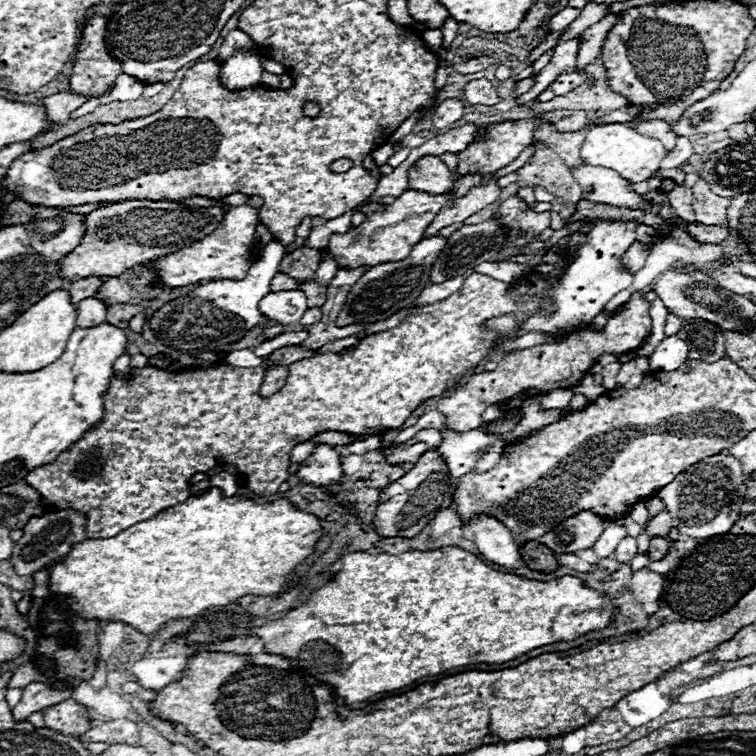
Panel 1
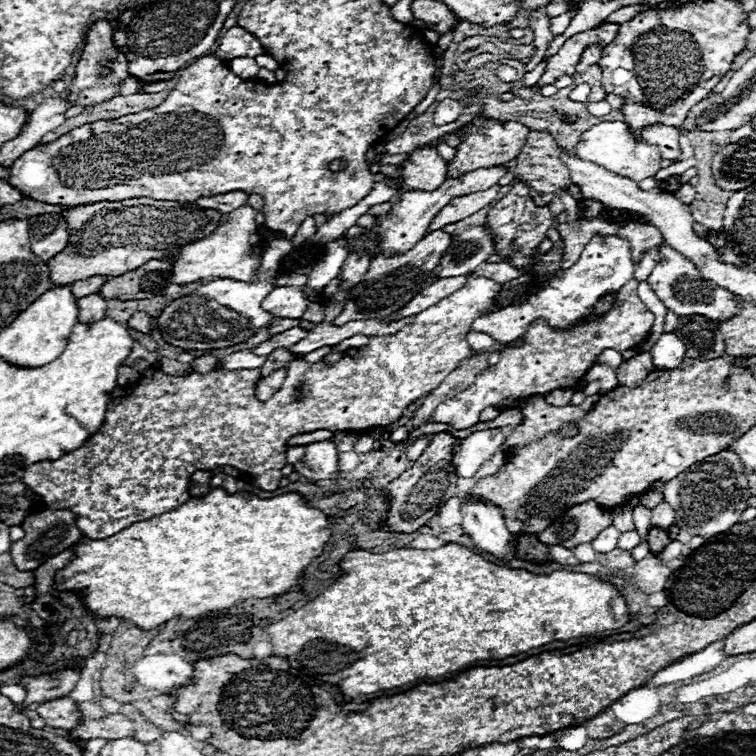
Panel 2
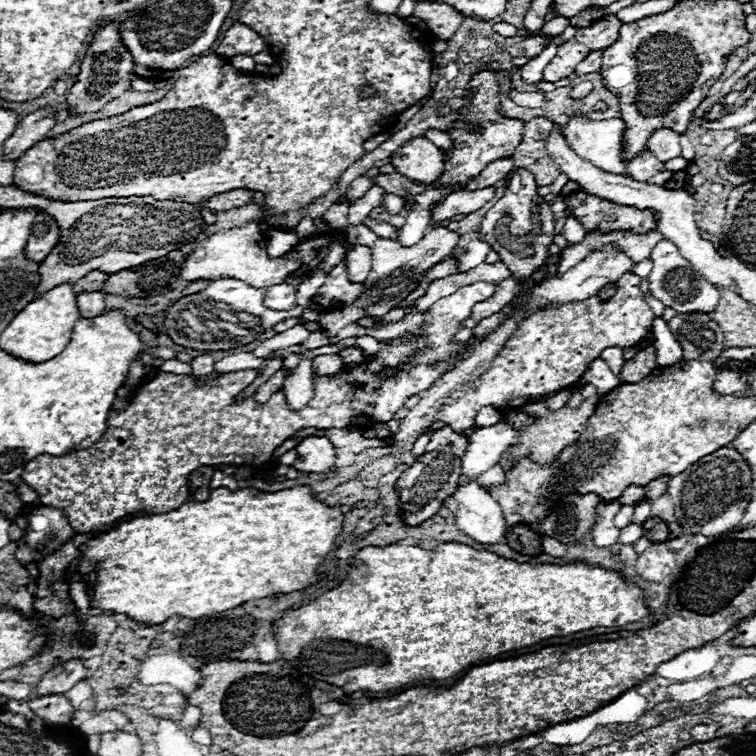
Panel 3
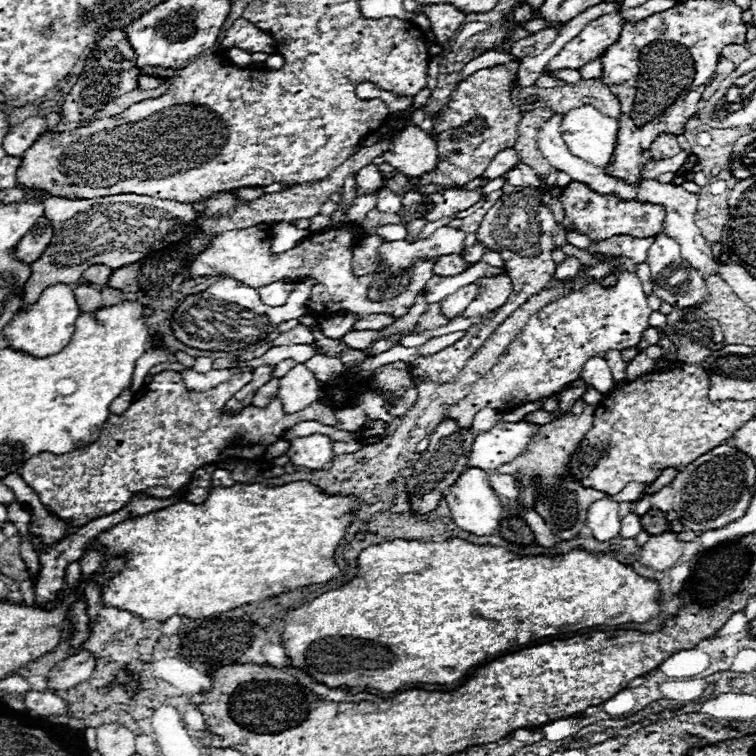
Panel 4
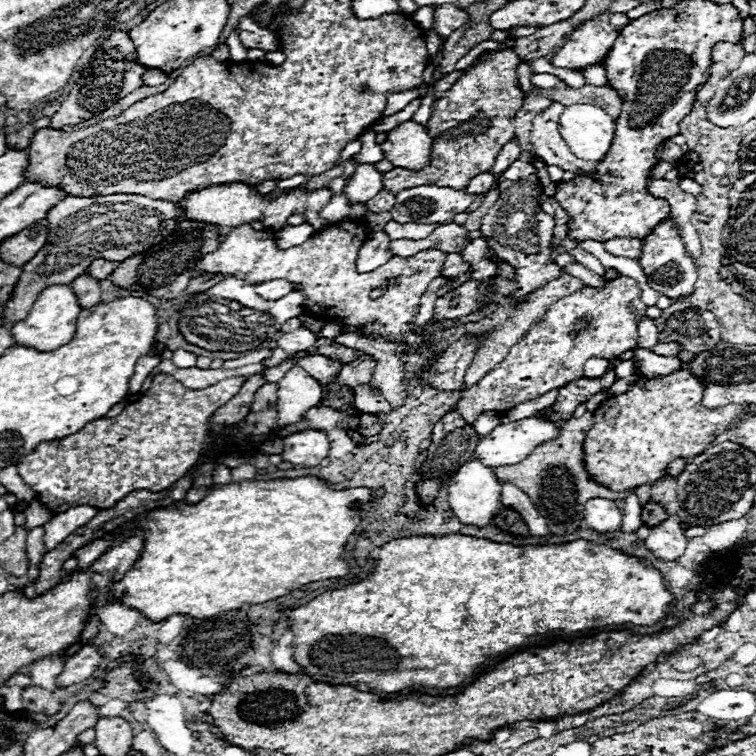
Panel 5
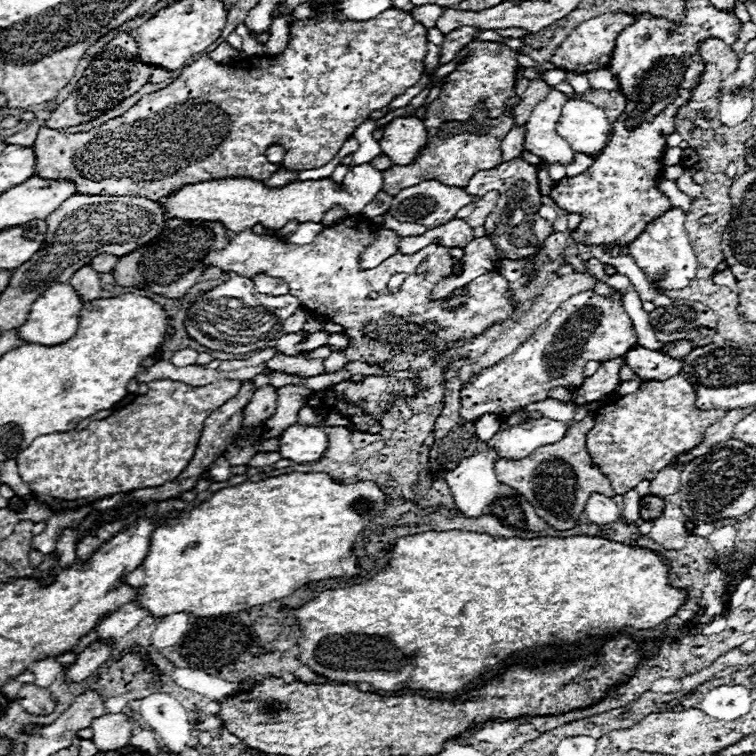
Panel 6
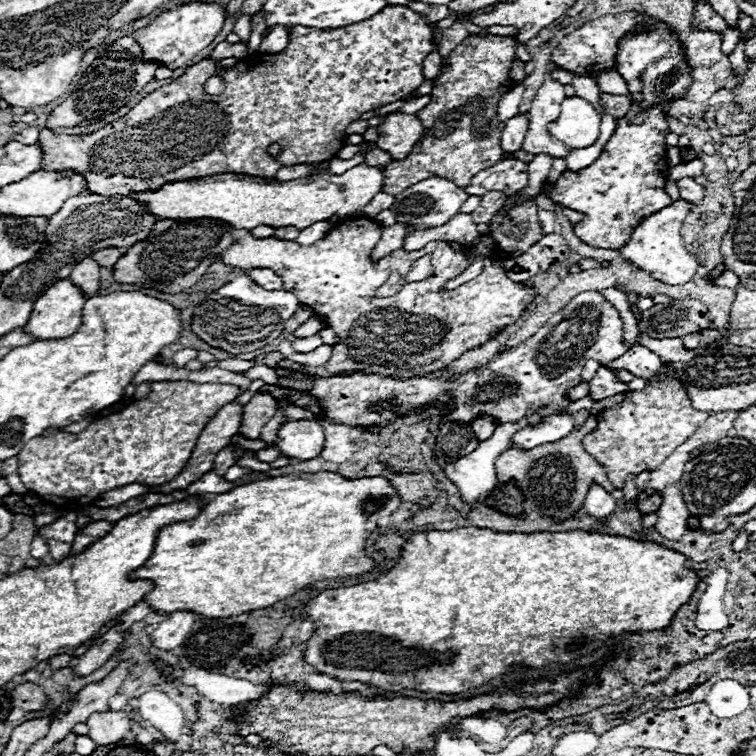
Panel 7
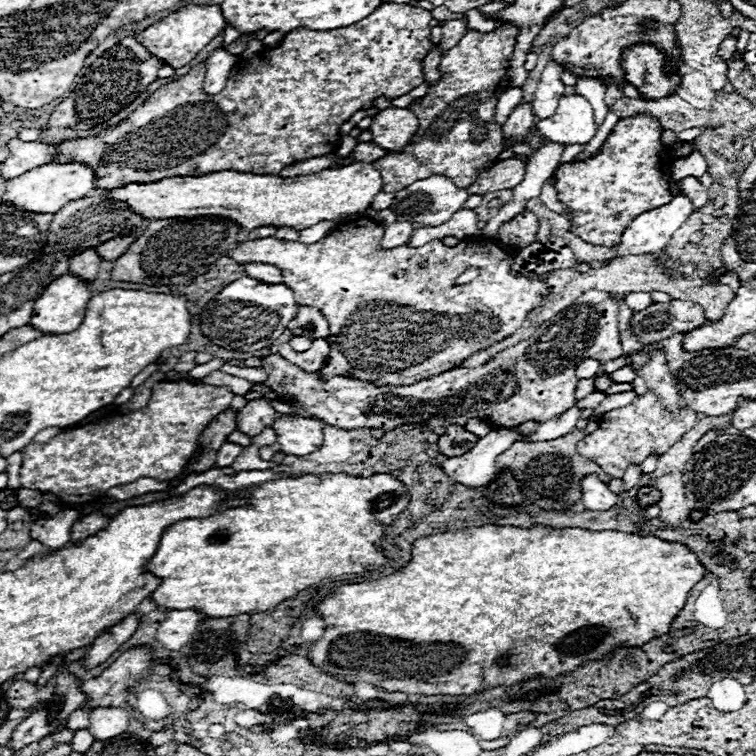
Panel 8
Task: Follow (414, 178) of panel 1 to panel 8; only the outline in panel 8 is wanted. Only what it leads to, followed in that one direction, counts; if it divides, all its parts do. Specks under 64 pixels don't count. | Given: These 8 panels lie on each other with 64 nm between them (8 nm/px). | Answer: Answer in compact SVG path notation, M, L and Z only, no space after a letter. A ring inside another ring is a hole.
M386 108L374 116L370 130L380 148L400 152L418 130L418 118L406 108Z

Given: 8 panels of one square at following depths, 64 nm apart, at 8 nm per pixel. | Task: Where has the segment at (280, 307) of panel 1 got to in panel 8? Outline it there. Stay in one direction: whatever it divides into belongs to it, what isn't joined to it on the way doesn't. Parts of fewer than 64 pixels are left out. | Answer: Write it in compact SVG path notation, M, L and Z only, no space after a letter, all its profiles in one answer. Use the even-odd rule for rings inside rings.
M246 264L244 272L248 276L254 276L256 280L262 280L264 284L280 284L282 282L282 272L274 268L272 264Z

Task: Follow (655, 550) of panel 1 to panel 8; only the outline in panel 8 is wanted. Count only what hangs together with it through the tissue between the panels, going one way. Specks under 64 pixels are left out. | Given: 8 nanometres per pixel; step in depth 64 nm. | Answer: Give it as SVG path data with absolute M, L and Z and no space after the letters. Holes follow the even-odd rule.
M640 488L638 490L638 504L642 508L648 508L652 504L658 504L660 500L660 492L656 488Z

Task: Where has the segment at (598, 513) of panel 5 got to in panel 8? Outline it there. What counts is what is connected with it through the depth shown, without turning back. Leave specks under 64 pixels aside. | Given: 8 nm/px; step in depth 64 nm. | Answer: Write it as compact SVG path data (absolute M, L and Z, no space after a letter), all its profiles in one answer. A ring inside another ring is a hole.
M590 474L582 480L582 504L586 510L610 510L618 502L618 496L602 484L596 474Z

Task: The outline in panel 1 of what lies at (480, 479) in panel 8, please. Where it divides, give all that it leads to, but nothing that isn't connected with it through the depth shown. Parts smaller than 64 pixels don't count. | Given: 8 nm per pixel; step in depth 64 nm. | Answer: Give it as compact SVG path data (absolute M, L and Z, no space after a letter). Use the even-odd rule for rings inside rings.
M476 516L470 524L476 546L482 552L482 556L494 564L506 566L506 568L520 568L522 558L520 550L506 526L502 526L498 520L488 516Z

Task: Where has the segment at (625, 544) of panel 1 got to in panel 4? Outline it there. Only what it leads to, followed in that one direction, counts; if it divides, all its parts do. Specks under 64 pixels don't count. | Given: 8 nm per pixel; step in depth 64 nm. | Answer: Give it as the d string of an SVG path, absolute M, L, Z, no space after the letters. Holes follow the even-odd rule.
M634 512L622 520L622 530L620 530L622 538L636 538L640 532L642 532L642 524Z

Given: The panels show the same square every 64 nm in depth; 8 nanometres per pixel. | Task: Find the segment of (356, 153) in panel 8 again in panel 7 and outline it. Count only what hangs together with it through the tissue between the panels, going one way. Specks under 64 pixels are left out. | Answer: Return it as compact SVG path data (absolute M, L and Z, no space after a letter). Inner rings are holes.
M376 148L376 150L370 150L368 152L368 156L366 156L366 162L368 164L374 164L376 168L380 168L382 164L388 164L392 158L386 154L386 152L382 152L380 148Z

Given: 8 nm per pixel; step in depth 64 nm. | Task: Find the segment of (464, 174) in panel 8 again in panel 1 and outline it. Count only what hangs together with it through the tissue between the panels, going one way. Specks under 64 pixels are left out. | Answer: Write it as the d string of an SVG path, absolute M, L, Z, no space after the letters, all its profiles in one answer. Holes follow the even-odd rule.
M510 120L488 126L488 138L458 154L458 172L496 172L534 142L534 120Z

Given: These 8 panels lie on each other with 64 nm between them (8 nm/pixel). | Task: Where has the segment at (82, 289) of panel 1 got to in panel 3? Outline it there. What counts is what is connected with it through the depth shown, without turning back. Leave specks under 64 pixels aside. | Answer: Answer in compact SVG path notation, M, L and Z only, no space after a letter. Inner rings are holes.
M98 270L90 272L82 280L74 282L74 292L78 294L78 292L92 292L92 290L96 292L96 290L102 290L106 280L108 280L108 274L104 274L104 272L98 272Z

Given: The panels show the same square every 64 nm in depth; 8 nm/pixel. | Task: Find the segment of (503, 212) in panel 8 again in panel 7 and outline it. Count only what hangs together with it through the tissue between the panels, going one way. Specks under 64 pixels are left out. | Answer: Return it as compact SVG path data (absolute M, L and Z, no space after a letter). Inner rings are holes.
M538 154L538 156L534 156L534 160L528 164L528 170L530 170L528 188L522 190L526 196L538 196L538 194L540 194L542 182L548 178L548 172L550 172L552 162L554 162L554 158L546 156L546 154Z

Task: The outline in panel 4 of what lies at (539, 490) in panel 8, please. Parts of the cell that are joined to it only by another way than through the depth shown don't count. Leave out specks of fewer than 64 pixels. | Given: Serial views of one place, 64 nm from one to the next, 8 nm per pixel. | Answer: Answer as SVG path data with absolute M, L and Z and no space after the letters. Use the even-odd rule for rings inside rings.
M586 404L582 414L578 414L578 416L576 414L560 414L556 420L540 426L534 440L530 440L530 444L526 446L526 452L522 456L514 458L510 464L498 466L500 474L522 472L526 482L530 480L532 474L540 476L542 498L540 498L540 502L536 506L536 512L544 518L544 522L552 530L552 534L556 538L562 538L562 540L572 540L572 538L576 538L580 534L580 530L586 526L588 508L590 508L590 504L594 500L608 498L616 502L637 501L646 490L645 484L631 482L622 492L614 496L608 496L598 492L598 490L592 490L592 488L582 488L580 482L570 478L570 474L568 474L570 454L576 450L576 446L580 444L584 434L592 428L592 418L594 418L594 406L590 406L590 404Z

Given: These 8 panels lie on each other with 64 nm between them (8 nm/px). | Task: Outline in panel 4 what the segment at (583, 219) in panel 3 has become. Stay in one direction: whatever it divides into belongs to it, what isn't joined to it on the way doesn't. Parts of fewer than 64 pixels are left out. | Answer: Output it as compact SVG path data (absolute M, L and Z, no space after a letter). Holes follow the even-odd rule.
M570 182L562 196L558 198L564 206L566 218L564 226L574 226L578 232L586 234L590 240L602 240L618 234L630 234L636 238L648 238L662 230L664 220L664 208L658 204L640 204L640 202L622 202L616 196L602 196L592 192L586 184Z

